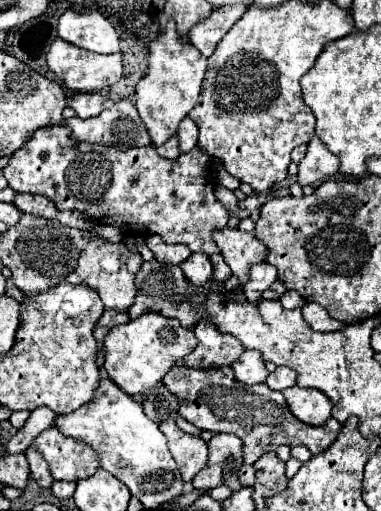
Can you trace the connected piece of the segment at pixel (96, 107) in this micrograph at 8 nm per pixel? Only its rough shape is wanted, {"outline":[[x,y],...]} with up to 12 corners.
{"outline":[[100,92],[74,94],[70,108],[78,118],[104,110]]}

